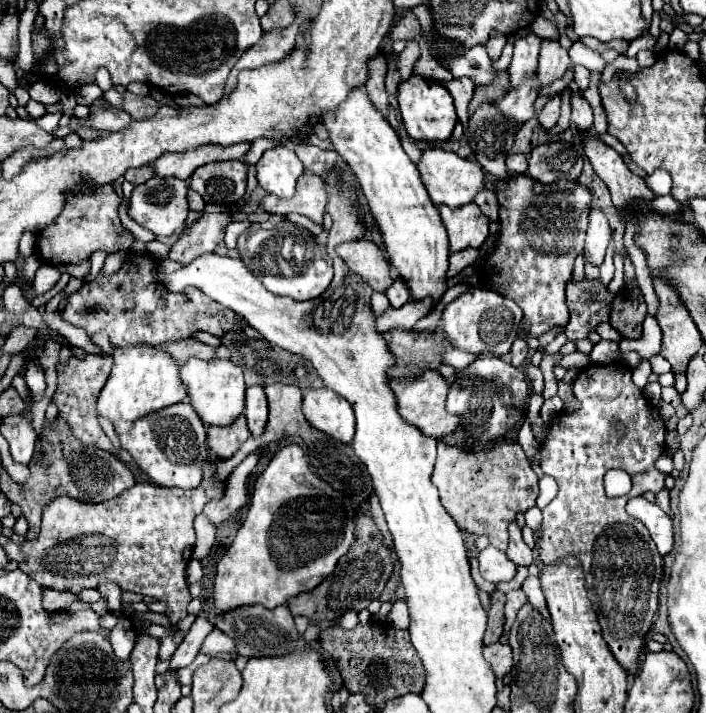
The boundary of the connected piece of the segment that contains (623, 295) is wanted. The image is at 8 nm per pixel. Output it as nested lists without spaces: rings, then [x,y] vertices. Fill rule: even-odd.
[[[621,289],[611,305],[611,319],[609,323],[625,337],[625,339],[639,339],[641,325],[645,319],[647,307],[643,293],[639,289]]]

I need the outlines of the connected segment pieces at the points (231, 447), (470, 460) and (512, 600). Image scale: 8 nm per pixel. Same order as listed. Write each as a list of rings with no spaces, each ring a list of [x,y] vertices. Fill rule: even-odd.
[[[239,415],[237,421],[227,427],[209,427],[207,445],[217,457],[229,459],[239,451],[239,447],[249,439],[249,435],[251,433],[247,429],[247,421],[243,415]]]
[[[443,443],[437,445],[433,485],[439,489],[443,507],[457,521],[459,529],[473,535],[487,535],[491,545],[501,551],[507,549],[507,525],[515,521],[515,513],[535,505],[539,493],[537,481],[519,443],[505,443],[483,453],[467,453]]]
[[[521,589],[511,591],[506,594],[506,601],[504,605],[505,624],[503,635],[508,634],[511,626],[516,619],[518,611],[526,602],[526,595]]]

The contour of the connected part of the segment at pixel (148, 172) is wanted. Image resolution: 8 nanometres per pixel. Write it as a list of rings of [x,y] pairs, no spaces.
[[[153,163],[151,165],[143,165],[143,167],[135,167],[135,169],[129,169],[125,173],[125,179],[131,181],[133,185],[139,185],[139,183],[145,183],[149,177],[155,175],[155,169],[153,169]]]

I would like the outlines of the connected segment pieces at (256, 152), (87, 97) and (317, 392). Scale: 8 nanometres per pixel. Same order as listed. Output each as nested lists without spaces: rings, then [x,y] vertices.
[[[261,137],[261,139],[257,139],[253,145],[251,145],[251,149],[249,149],[249,155],[245,155],[245,161],[247,163],[257,163],[259,159],[261,159],[261,155],[263,155],[263,151],[267,151],[267,149],[271,149],[271,147],[275,147],[279,141],[277,139],[267,139],[267,137]]]
[[[95,83],[85,85],[80,89],[80,105],[89,107],[95,100],[102,96],[103,92]]]
[[[327,387],[307,389],[303,395],[303,415],[319,431],[329,437],[351,443],[355,433],[355,415],[341,395],[333,393]]]

